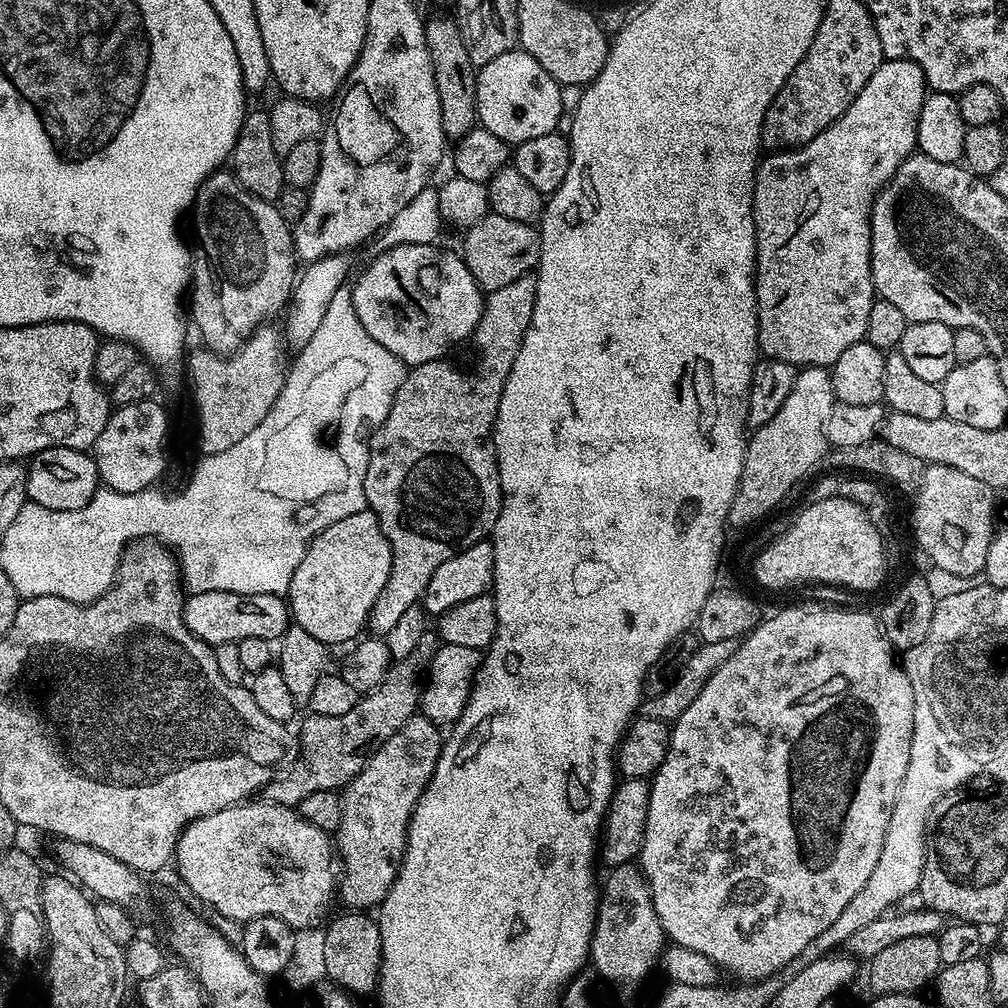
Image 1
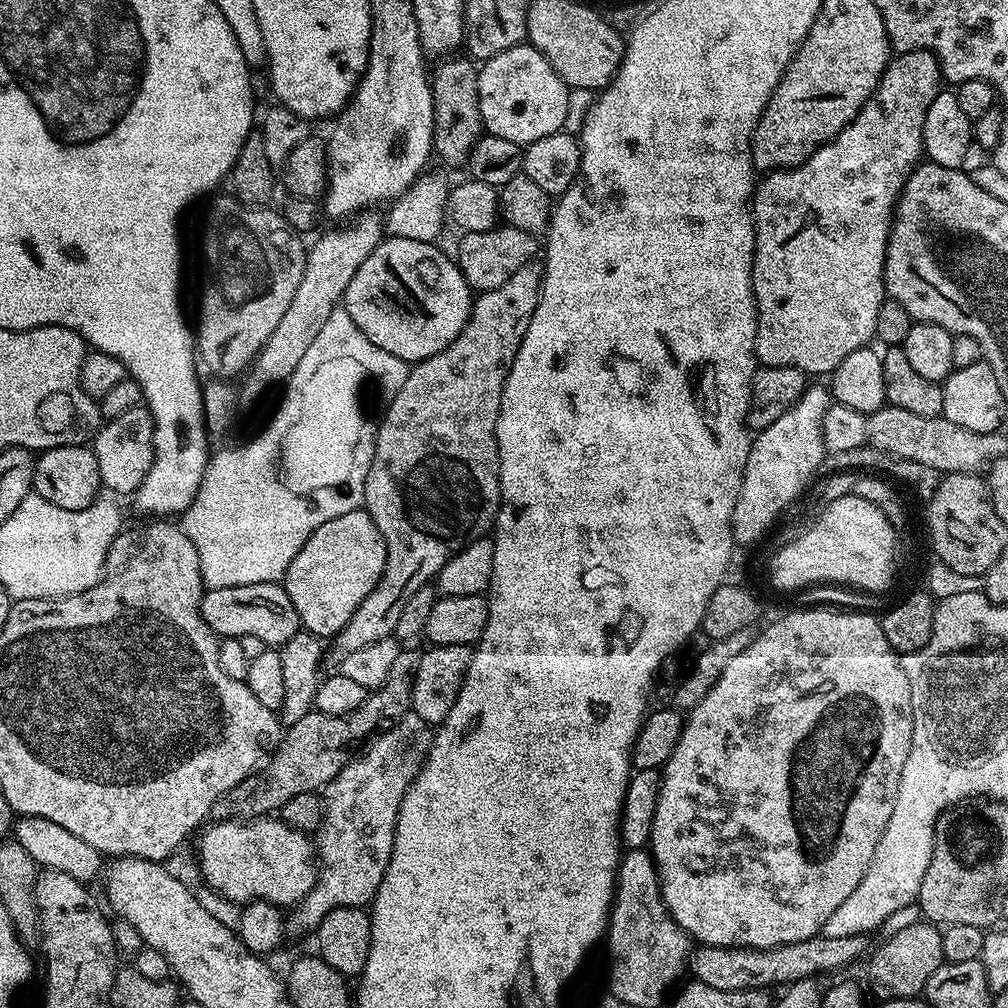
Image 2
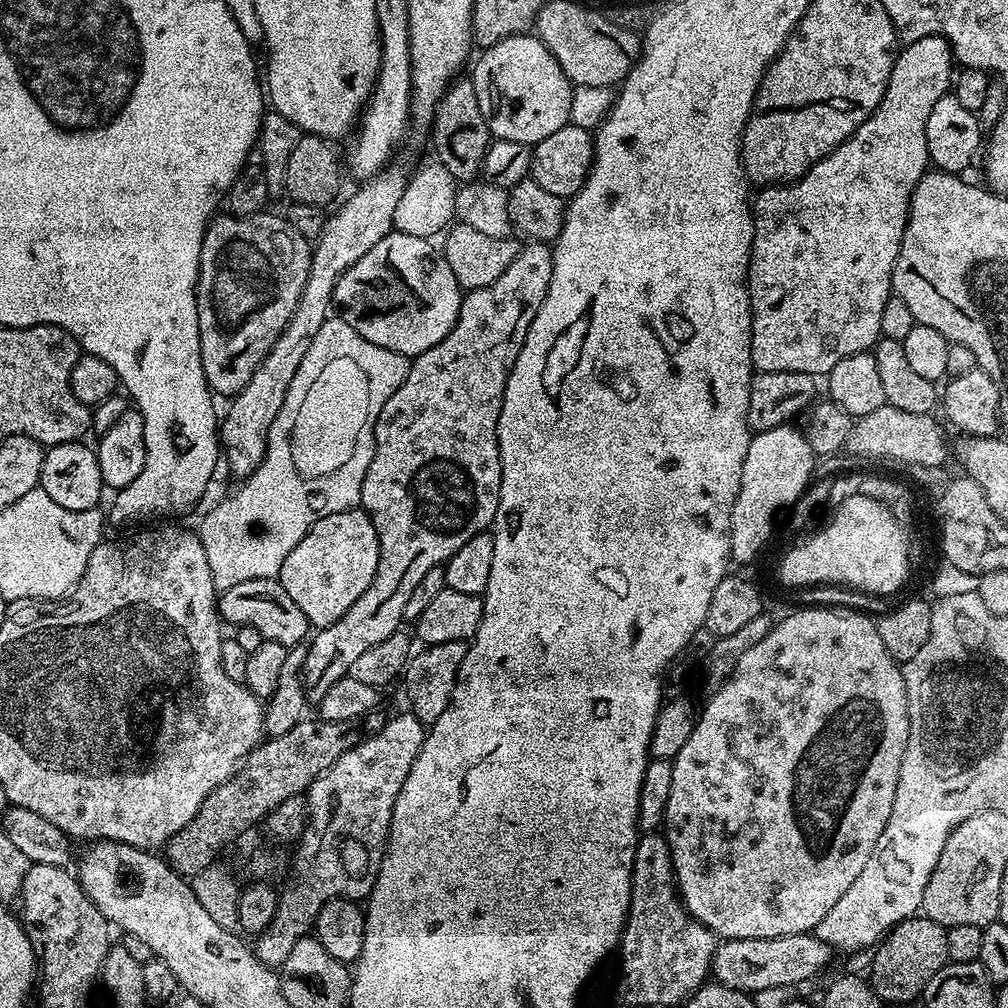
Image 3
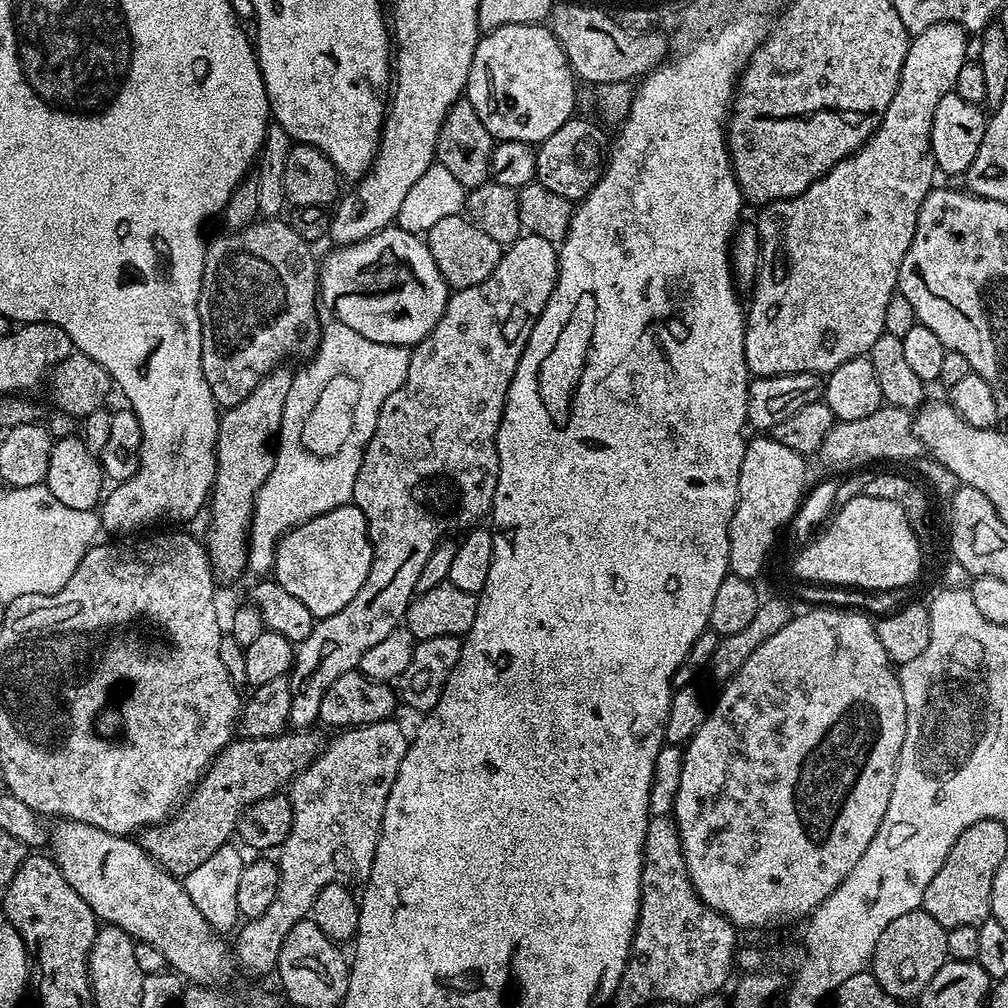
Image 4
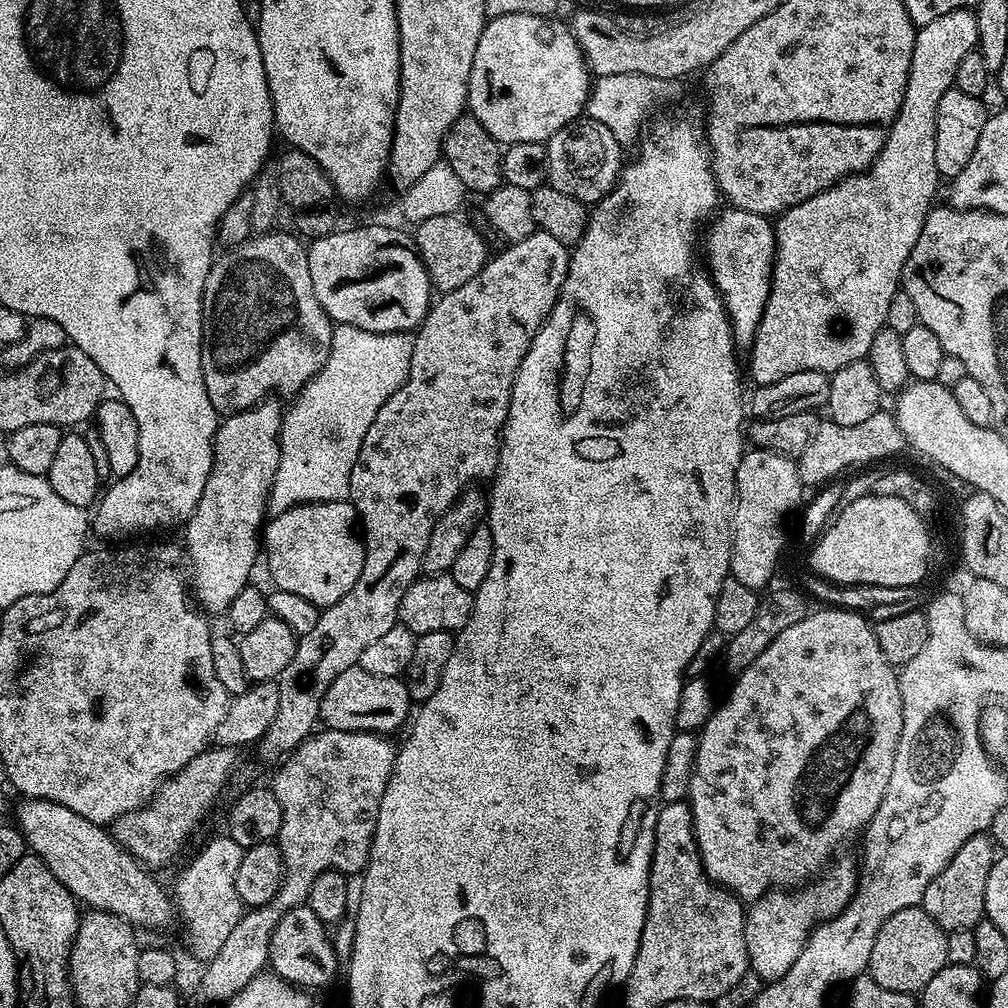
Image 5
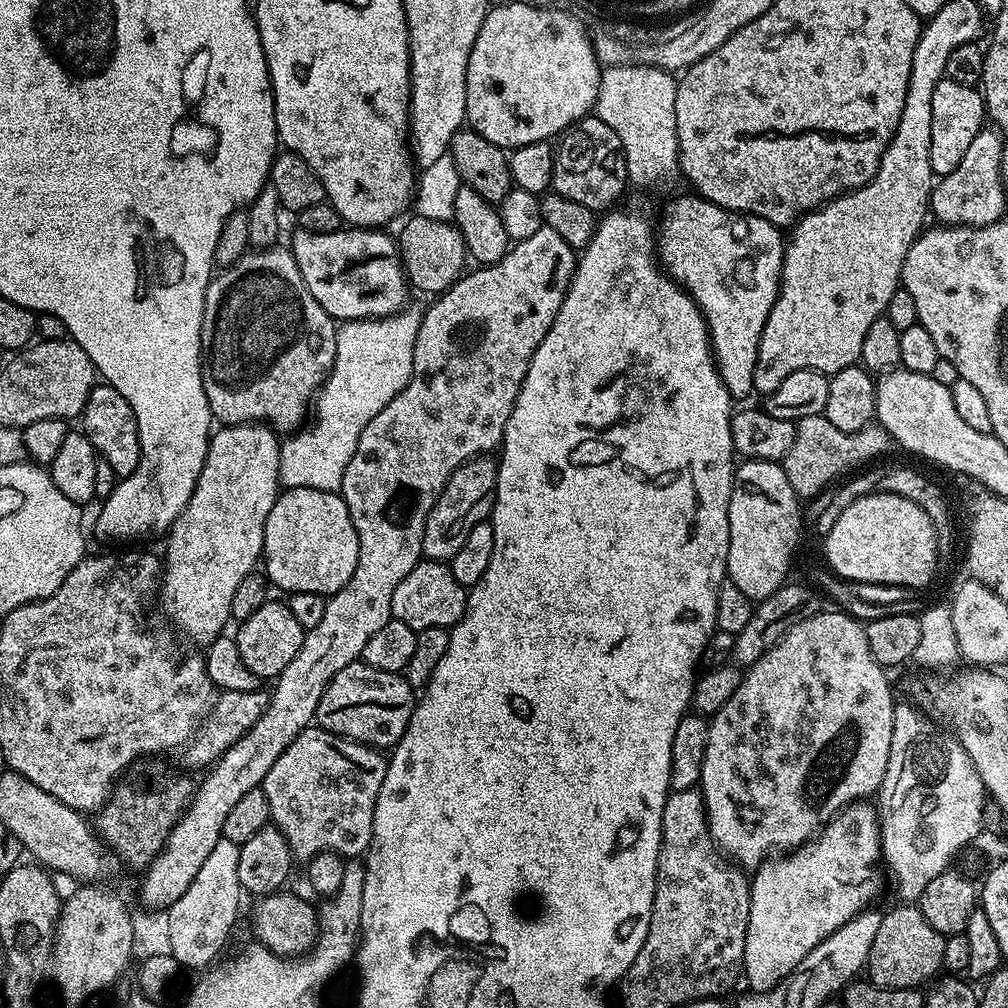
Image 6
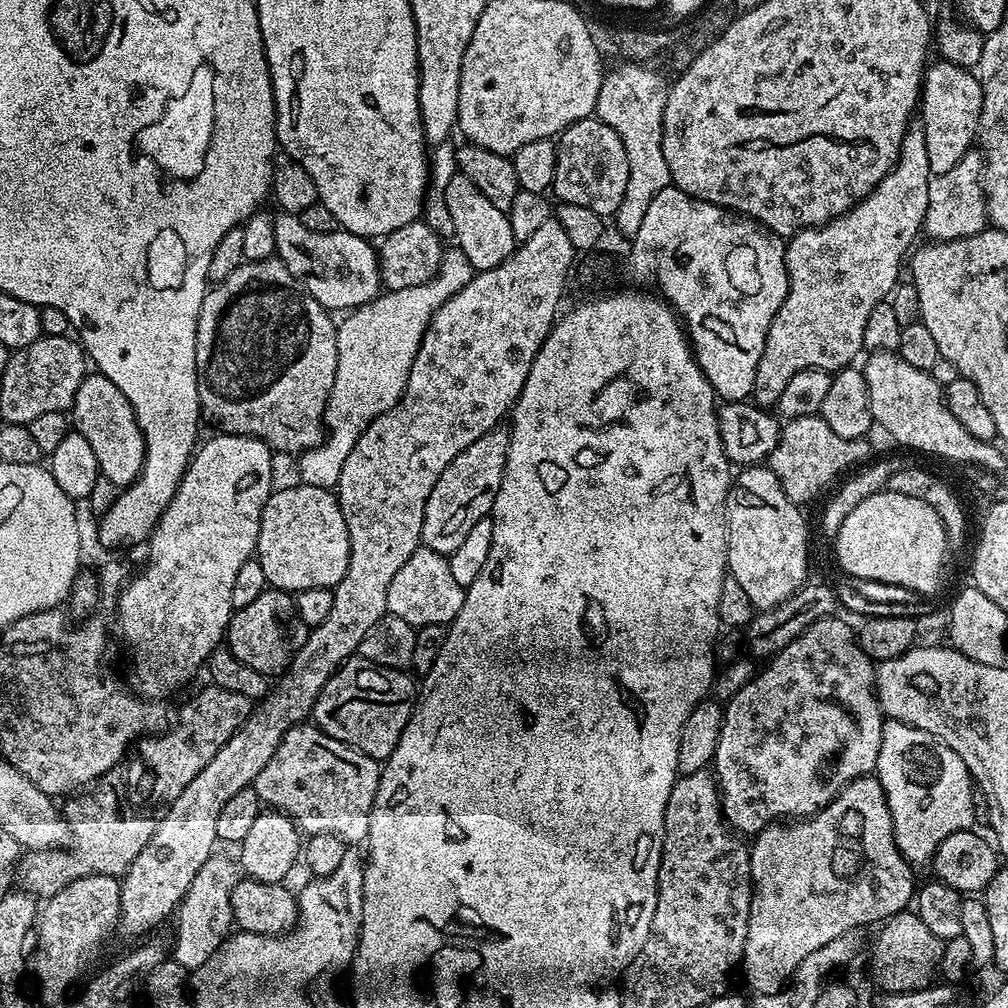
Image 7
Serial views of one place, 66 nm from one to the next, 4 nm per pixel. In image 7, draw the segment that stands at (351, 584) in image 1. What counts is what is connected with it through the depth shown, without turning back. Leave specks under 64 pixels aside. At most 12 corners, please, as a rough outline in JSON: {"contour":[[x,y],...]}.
{"contour":[[277,487],[254,558],[269,585],[335,589],[350,566],[335,491]]}

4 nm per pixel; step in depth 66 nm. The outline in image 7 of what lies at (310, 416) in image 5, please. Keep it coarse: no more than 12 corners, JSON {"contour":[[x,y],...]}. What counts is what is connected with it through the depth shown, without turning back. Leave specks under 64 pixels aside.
{"contour":[[445,251],[428,284],[385,291],[336,329],[330,431],[299,453],[335,489],[354,442],[404,395],[432,315],[470,278]]}

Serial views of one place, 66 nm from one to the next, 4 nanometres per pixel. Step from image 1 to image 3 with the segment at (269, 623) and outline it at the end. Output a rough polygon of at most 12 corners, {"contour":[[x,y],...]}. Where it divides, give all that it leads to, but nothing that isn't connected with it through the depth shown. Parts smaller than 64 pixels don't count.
{"contour":[[276,578],[223,589],[225,625],[254,626],[286,649],[310,636]]}

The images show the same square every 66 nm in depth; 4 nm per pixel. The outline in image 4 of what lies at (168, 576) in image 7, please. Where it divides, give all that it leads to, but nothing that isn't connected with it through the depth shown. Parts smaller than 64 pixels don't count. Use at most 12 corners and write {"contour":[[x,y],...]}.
{"contour":[[293,369],[223,409],[206,547],[212,571],[248,568],[248,533]]}

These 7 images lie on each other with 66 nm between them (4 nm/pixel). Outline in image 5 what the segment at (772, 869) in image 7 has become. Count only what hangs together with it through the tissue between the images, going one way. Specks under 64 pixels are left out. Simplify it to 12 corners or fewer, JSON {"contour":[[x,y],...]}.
{"contour":[[839,860],[815,882],[769,890],[747,909],[748,962],[781,980],[812,929],[856,893]]}

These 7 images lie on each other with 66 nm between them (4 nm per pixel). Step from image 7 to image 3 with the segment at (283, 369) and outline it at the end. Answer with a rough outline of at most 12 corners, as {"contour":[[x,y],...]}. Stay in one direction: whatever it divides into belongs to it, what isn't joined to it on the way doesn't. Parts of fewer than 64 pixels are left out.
{"contour":[[217,215],[196,280],[202,370],[241,392],[302,298],[283,215]]}

